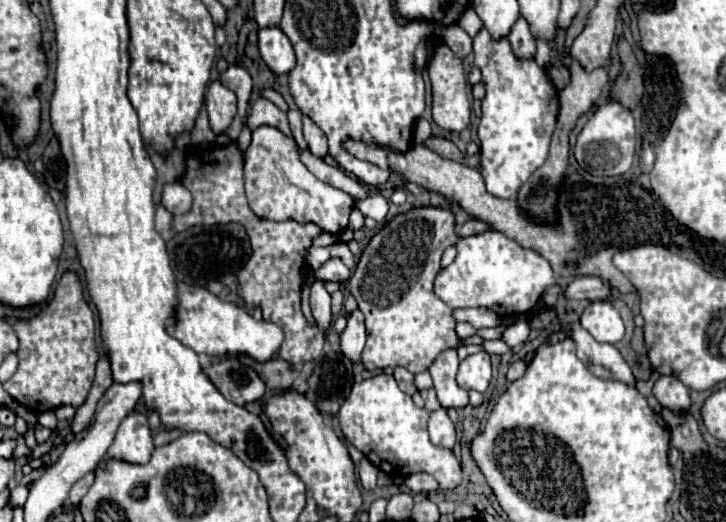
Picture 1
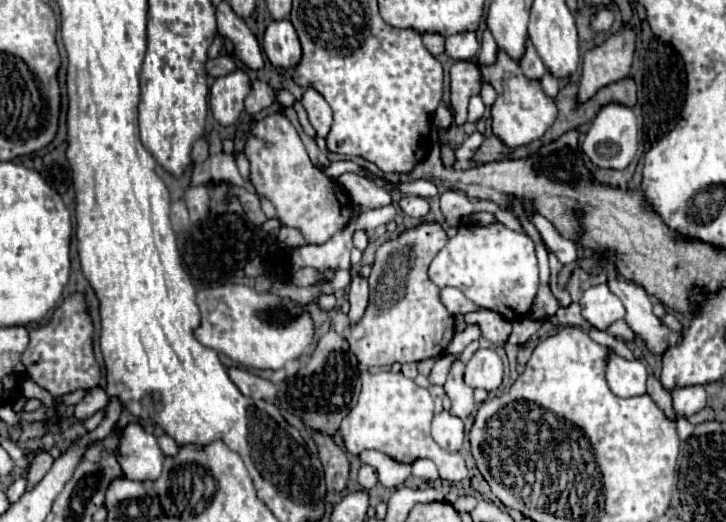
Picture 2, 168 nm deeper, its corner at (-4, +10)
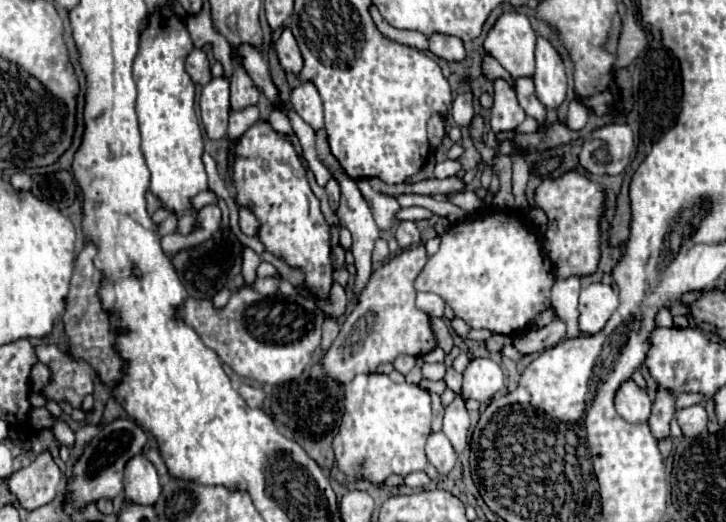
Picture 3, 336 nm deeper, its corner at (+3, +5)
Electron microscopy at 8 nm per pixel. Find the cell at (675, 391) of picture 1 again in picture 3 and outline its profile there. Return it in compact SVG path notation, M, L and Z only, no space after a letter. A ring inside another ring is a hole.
M694 405L688 409L676 411L676 419L678 419L680 429L686 437L700 435L708 425L708 415L706 415L706 409L702 405Z

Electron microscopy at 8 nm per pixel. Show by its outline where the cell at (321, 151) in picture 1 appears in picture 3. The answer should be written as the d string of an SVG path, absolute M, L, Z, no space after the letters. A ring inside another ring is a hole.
M302 81L296 89L292 89L290 103L292 103L294 111L296 111L312 129L318 131L320 127L324 127L322 99L320 99L320 93L318 93L318 89L314 87L314 83Z

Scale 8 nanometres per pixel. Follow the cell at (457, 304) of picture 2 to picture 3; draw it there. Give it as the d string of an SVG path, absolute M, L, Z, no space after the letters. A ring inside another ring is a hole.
M418 293L416 307L428 313L430 317L444 317L444 299L436 293Z

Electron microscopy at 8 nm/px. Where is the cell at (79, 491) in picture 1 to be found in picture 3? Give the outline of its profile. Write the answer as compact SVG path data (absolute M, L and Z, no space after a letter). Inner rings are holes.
M136 455L136 459L128 463L124 489L126 497L136 505L154 505L158 501L162 485L154 465L146 457Z

